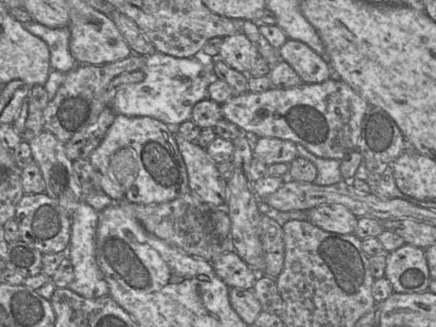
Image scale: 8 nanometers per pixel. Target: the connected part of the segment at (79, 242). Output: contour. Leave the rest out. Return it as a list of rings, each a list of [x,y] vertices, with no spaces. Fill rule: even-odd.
[[[103,191],[94,196],[84,195],[71,215],[71,235],[66,254],[73,266],[73,280],[67,288],[85,298],[98,298],[109,294],[109,287],[96,260],[95,234],[99,212],[112,203],[114,201]]]

